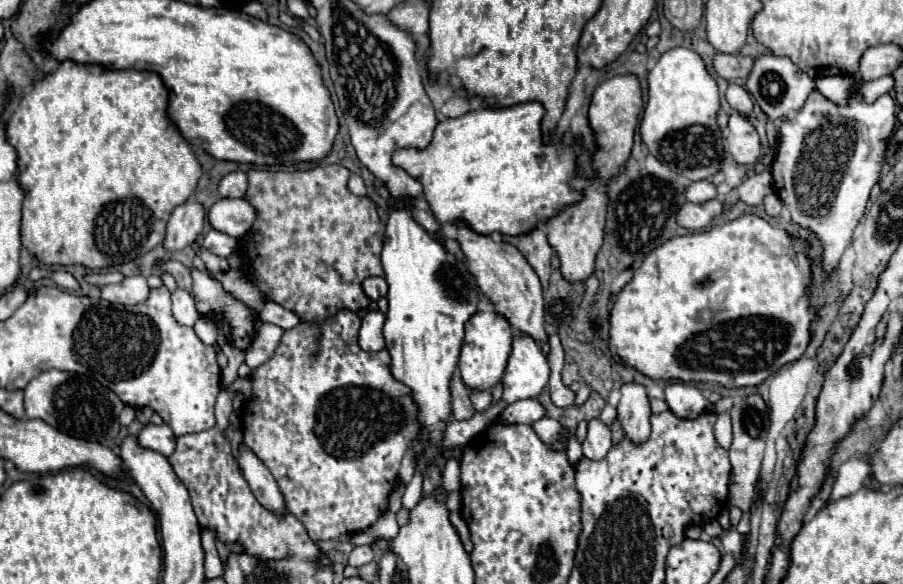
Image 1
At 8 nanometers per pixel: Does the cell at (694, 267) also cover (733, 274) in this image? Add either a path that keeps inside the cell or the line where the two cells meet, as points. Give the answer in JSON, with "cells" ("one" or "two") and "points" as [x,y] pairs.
{"cells":"one","points":[[718,260]]}

